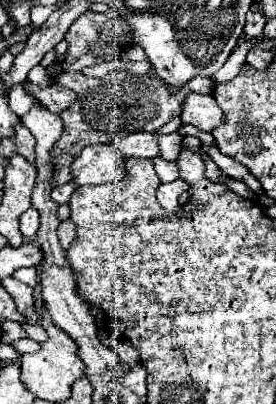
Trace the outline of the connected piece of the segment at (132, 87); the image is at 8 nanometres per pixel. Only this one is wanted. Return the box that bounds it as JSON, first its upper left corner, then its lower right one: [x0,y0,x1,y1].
[52,71,212,185]

